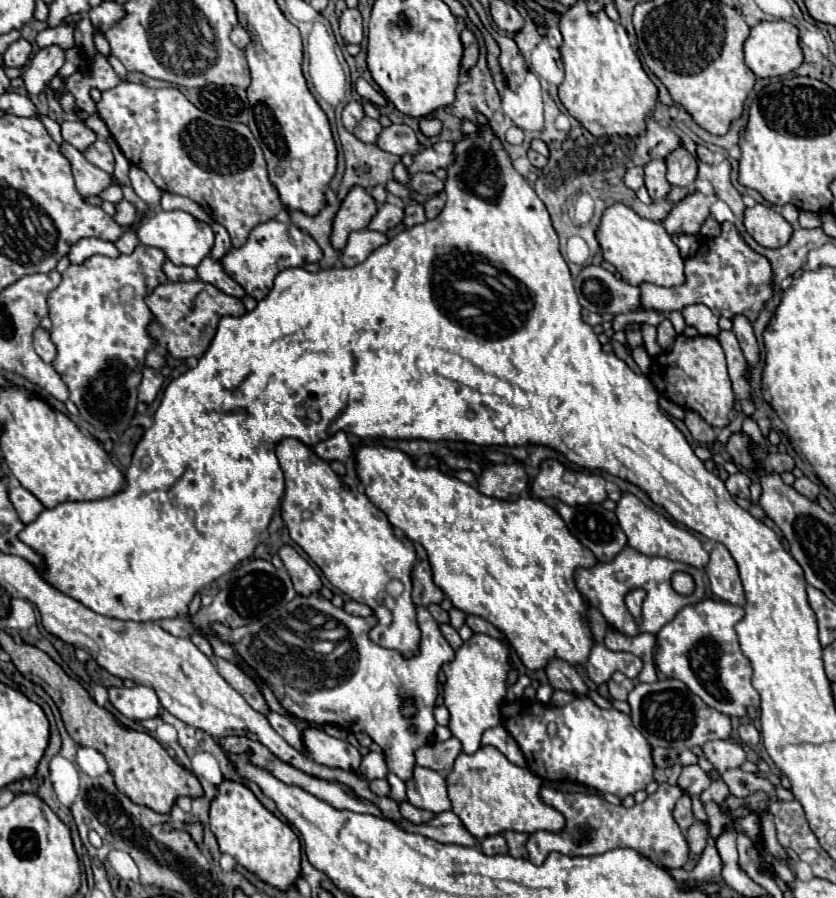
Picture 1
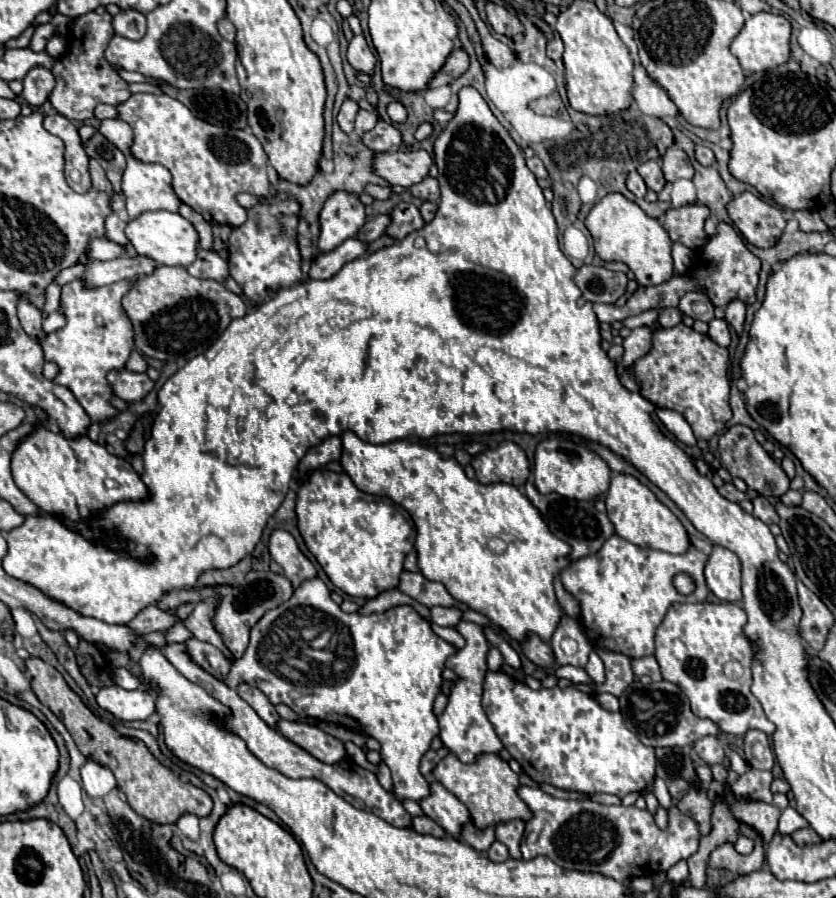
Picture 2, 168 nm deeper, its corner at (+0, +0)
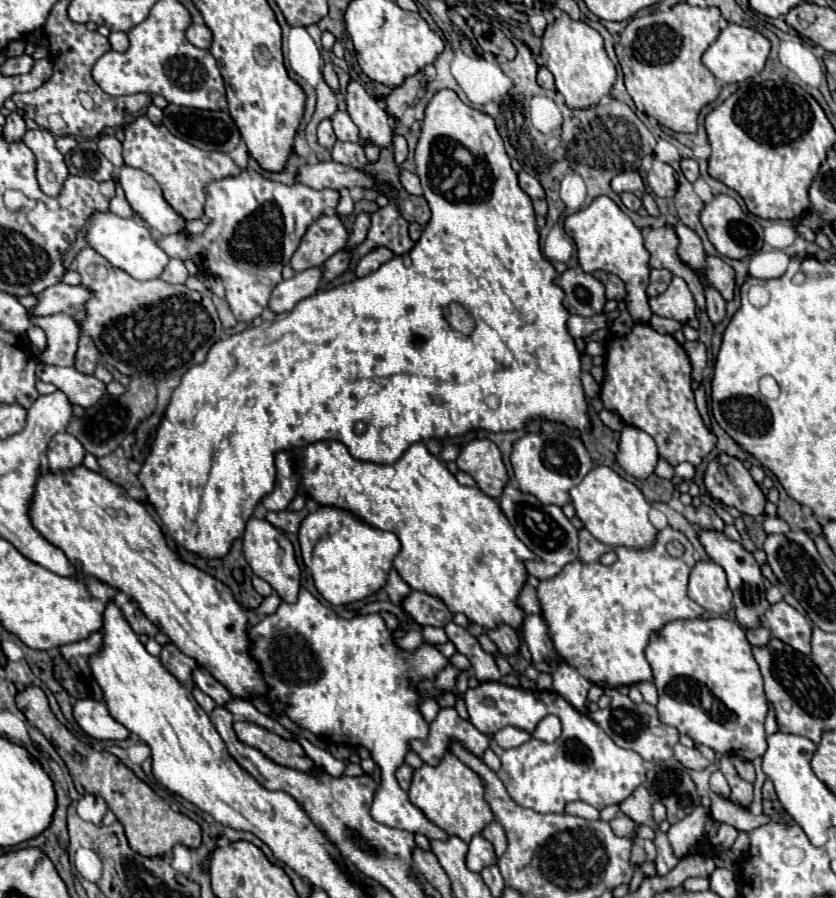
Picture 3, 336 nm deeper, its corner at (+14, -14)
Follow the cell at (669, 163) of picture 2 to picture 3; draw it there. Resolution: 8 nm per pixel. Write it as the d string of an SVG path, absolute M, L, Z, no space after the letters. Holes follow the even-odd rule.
M654 160L652 168L648 170L648 186L656 196L674 196L676 194L676 178L672 166Z

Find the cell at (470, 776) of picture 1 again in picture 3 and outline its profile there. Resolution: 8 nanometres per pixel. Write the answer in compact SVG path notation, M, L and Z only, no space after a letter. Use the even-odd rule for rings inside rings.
M446 752L436 768L422 764L420 768L414 770L408 796L410 796L410 802L416 808L420 808L428 816L428 820L432 820L446 834L452 834L464 842L470 842L474 834L480 834L482 828L494 820L494 814L488 808L488 802L484 800L482 792L484 792L484 786L482 786L482 780L476 776L476 772L472 772L456 756Z

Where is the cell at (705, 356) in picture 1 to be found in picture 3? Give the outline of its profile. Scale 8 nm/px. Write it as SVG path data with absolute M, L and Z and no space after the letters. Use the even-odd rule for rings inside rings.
M636 322L624 336L610 334L604 340L604 348L604 380L600 386L604 408L614 412L624 424L650 434L658 444L660 458L672 466L680 462L698 466L716 446L716 436L704 426L696 410L690 388L692 366L684 348L670 334L658 334L646 322Z

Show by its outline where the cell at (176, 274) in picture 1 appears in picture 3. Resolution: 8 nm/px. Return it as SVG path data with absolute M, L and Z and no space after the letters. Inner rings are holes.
M56 284L46 288L44 292L36 294L36 306L28 310L28 316L50 316L58 312L66 312L70 308L82 306L88 300L90 292L84 286L68 286L68 284Z

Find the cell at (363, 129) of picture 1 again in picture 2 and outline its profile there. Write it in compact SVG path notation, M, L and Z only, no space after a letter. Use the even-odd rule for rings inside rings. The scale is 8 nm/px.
M360 110L358 116L356 116L356 128L354 128L354 132L358 136L362 136L364 132L370 132L376 126L376 122L378 122L378 118L374 114L370 114L366 110Z

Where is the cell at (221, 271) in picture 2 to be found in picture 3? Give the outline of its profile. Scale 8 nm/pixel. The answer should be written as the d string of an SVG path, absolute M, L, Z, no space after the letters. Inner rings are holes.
M170 258L168 266L164 268L164 272L160 274L160 278L164 282L170 282L170 284L184 284L184 280L188 278L188 270L184 268L184 262L178 260L178 258Z

